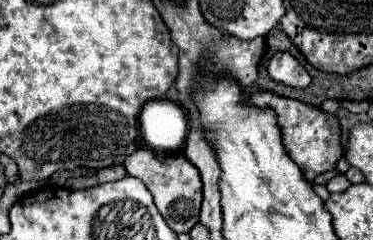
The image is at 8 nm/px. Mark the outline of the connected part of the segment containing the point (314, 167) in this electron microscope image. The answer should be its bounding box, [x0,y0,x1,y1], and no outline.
[249,89,343,181]

